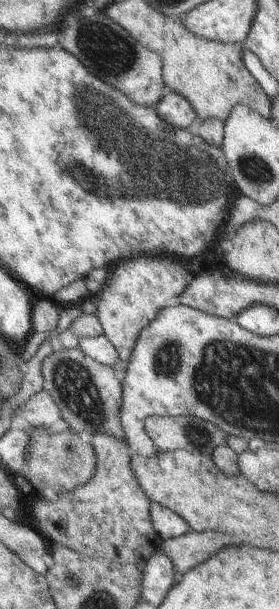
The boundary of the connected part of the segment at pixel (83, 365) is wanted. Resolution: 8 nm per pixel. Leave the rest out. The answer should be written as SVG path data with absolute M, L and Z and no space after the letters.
M58 347L43 361L42 371L45 381L43 390L47 390L59 404L68 430L90 436L106 434L126 441L122 420L124 383L117 379L117 371L113 366L93 359L81 347Z

